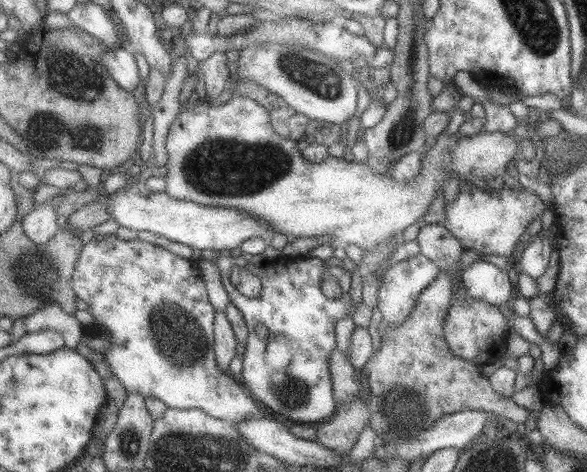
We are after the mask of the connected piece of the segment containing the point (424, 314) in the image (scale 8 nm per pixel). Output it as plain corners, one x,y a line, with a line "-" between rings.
439,272
438,277
433,279
433,282
419,293
414,308
403,319
403,323
397,326
387,326
383,323
378,325
381,345
364,365
369,401
365,403
361,396
357,395
357,398
353,400
339,403
329,421
317,424
318,429
315,431
315,437
311,439
313,442
345,456
357,441
357,436
365,425
371,427
379,435
381,433
393,433
397,437
414,437
414,434
419,433
421,429
430,428
441,417
457,411
487,411
514,423
526,421
530,413
529,410
513,403
510,397
505,398
497,394
489,384
488,375
481,372
480,365
453,356
451,350
447,347
448,343
444,338
443,320
449,309
453,292
452,276

